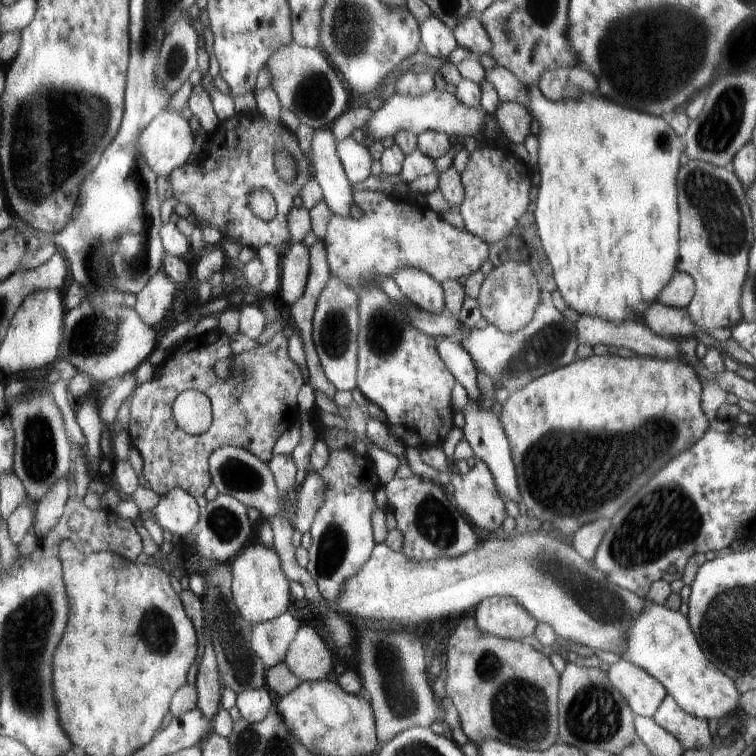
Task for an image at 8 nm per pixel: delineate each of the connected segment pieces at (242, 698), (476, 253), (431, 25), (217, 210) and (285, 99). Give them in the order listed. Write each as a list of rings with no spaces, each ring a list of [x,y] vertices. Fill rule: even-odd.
[[[266,687],[250,689],[237,696],[236,707],[242,719],[250,724],[259,723],[274,709],[275,697]]]
[[[355,191],[352,196],[364,214],[358,219],[332,215],[323,238],[331,274],[348,285],[360,279],[392,277],[403,268],[424,271],[440,284],[448,279],[462,282],[489,258],[485,242],[446,224],[427,204],[414,206],[413,199],[404,202],[399,196],[392,200],[382,191]]]
[[[432,14],[424,19],[421,40],[421,48],[430,58],[447,58],[459,45],[453,30]]]
[[[235,113],[231,119],[221,120],[208,137],[199,162],[188,162],[171,176],[178,202],[188,205],[199,226],[210,224],[218,228],[222,236],[235,238],[242,248],[256,250],[264,244],[276,248],[289,244],[291,234],[287,216],[294,210],[294,197],[300,194],[310,179],[310,163],[295,133],[259,113]],[[277,153],[293,155],[297,173],[291,179],[282,178],[277,173]],[[260,189],[266,189],[275,200],[277,213],[272,220],[258,218],[250,208],[250,195]]]
[[[292,41],[276,51],[267,60],[271,87],[274,89],[282,109],[293,112],[300,123],[318,129],[326,129],[348,108],[348,92],[340,82],[336,70],[328,64],[326,56],[318,47],[305,47]]]

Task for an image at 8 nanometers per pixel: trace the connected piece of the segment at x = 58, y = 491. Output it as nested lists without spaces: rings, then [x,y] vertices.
[[[72,475],[59,480],[56,488],[53,488],[48,496],[39,503],[35,513],[34,532],[40,542],[54,532],[66,512],[68,501],[73,497],[73,493],[74,479]]]

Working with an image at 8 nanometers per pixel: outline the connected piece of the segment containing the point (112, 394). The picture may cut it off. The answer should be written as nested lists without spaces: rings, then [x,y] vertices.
[[[128,373],[125,377],[113,382],[108,389],[109,391],[102,401],[101,415],[106,424],[112,424],[112,422],[116,422],[116,418],[119,417],[124,402],[126,402],[126,400],[134,394],[134,390],[136,390],[135,373]]]

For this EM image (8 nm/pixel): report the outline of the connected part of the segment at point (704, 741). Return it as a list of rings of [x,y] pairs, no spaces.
[[[670,695],[663,700],[653,719],[680,740],[685,750],[714,746],[708,730],[708,719],[692,716],[681,709]]]

